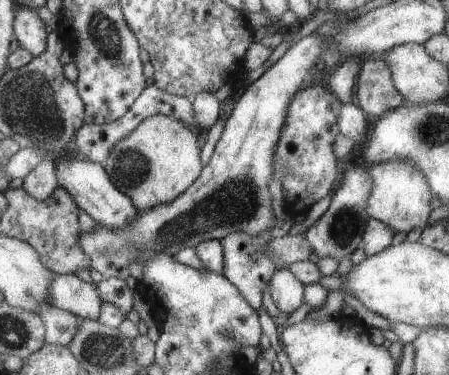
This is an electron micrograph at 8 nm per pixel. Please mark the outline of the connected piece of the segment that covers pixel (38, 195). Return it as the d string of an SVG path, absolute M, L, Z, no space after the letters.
M54 158L36 165L35 169L32 169L31 173L24 177L22 186L31 197L39 201L51 197L51 194L60 186L56 178Z

